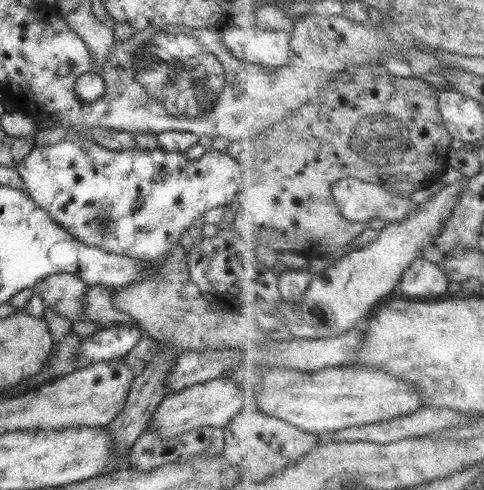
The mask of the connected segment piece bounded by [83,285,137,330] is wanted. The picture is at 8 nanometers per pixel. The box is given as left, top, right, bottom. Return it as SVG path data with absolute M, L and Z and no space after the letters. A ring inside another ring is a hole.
M100 285L88 286L83 298L83 320L98 322L99 328L118 326L119 324L137 324L137 322L119 309L113 301L113 292Z

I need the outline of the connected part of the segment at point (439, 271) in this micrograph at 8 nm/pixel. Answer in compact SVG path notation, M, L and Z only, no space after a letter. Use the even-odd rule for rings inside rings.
M427 259L417 260L404 275L399 295L407 298L435 300L450 290L451 279L439 263Z

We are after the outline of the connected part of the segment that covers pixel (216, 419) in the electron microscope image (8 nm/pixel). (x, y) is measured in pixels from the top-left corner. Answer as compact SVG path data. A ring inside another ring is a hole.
M218 378L168 393L151 416L147 430L158 430L160 439L172 439L204 426L223 429L241 411L240 391L240 386L233 380Z

